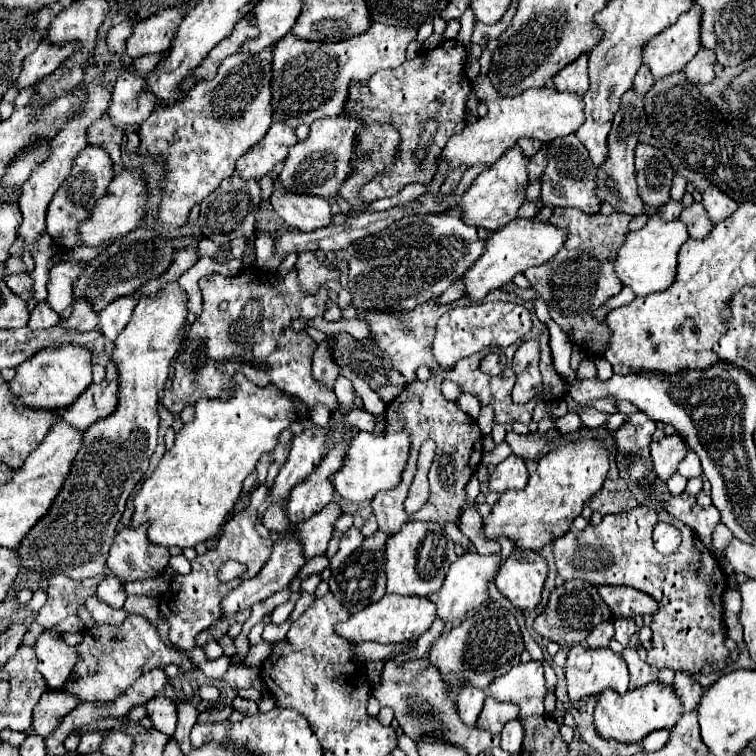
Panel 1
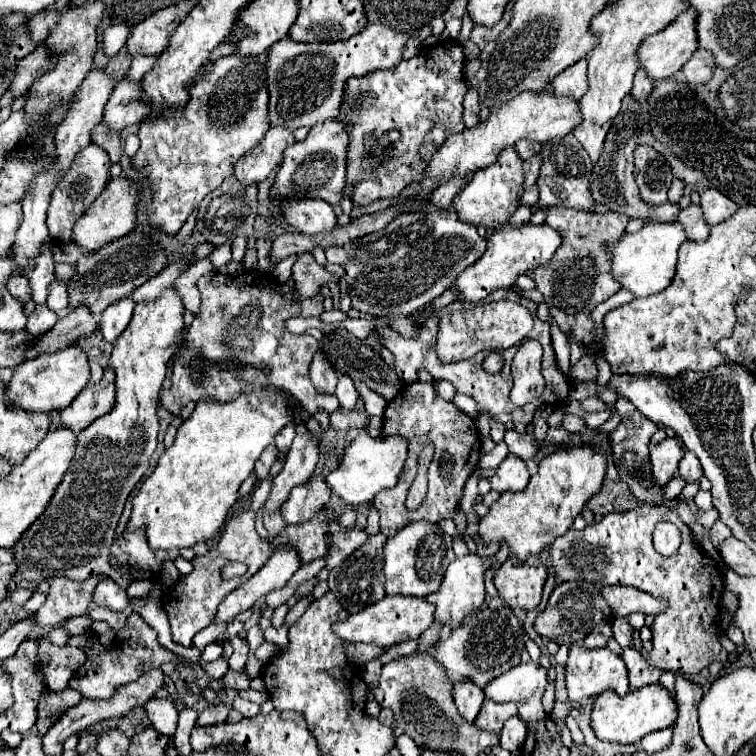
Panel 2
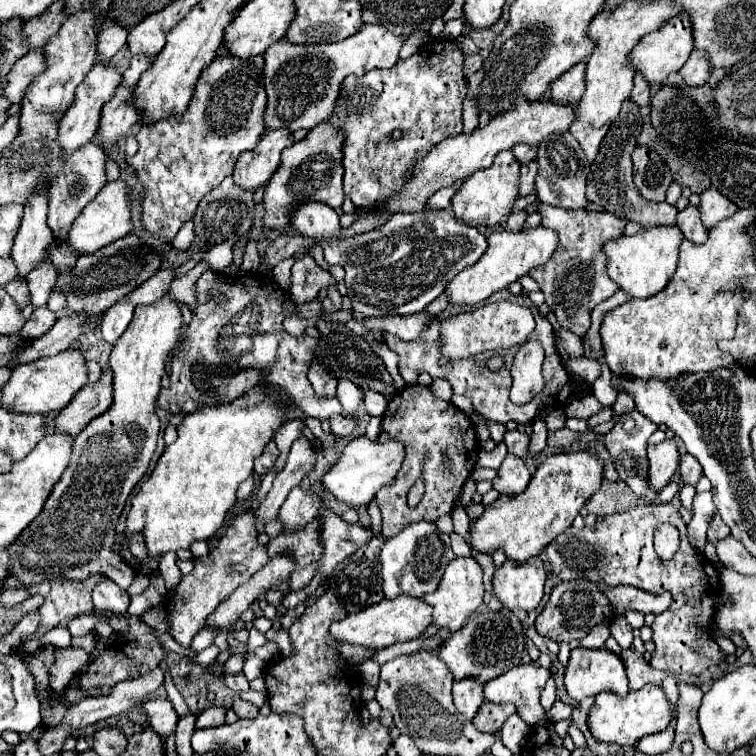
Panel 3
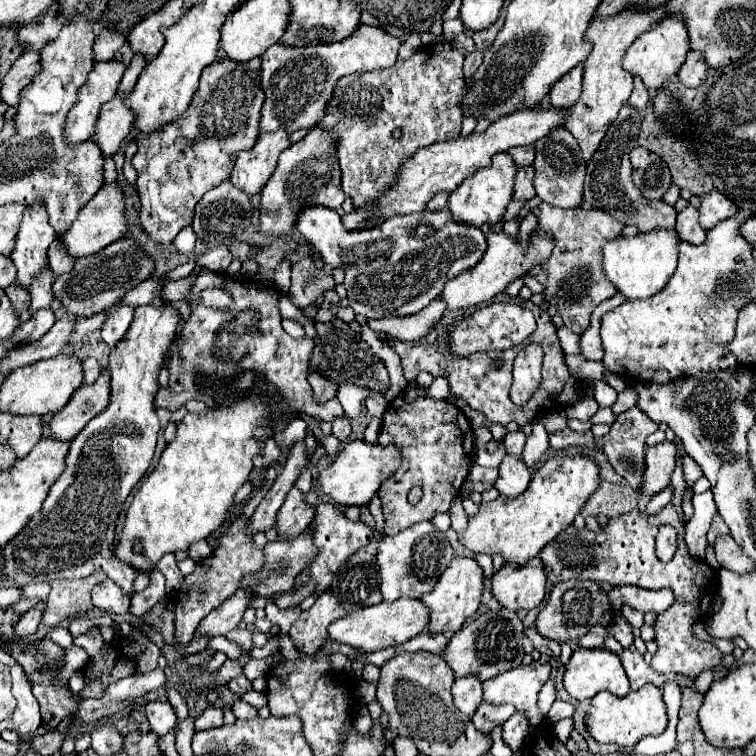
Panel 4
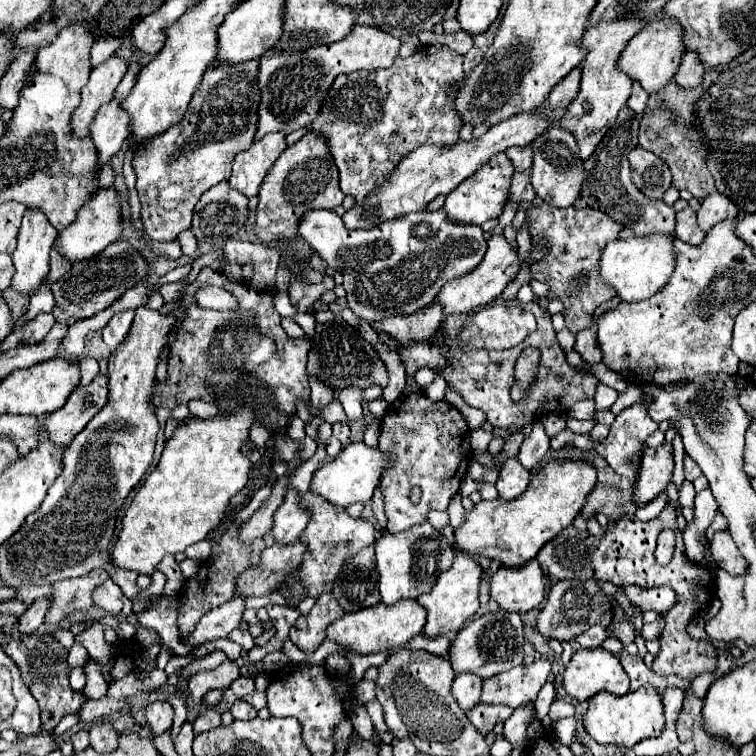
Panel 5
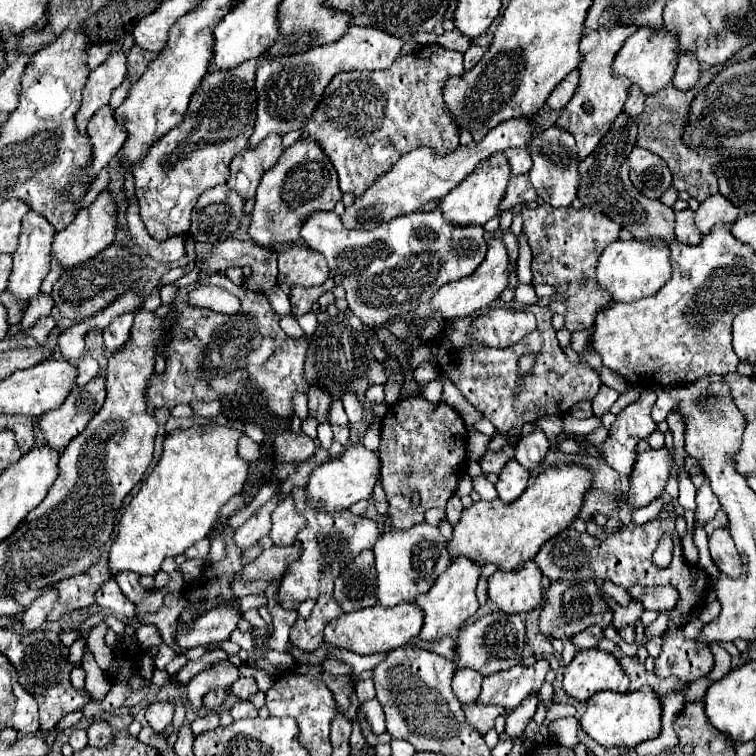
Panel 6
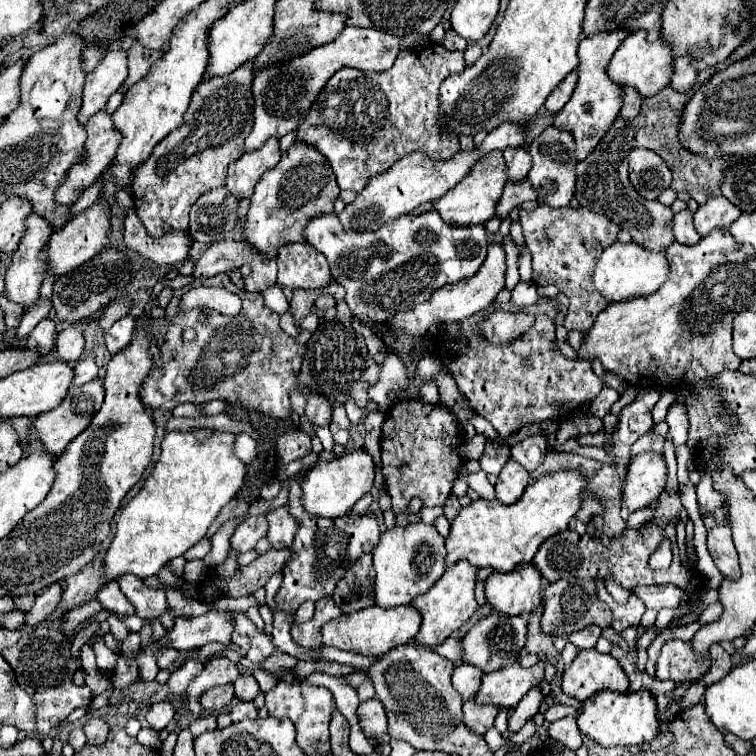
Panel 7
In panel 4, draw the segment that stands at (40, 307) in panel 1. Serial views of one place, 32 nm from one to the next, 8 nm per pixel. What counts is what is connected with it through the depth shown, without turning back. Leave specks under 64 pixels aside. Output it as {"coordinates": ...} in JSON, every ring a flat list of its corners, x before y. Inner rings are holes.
{"coordinates":[[42,308,26,324,22,324,14,332,14,336,10,340,14,344,30,344,30,342,36,342,36,340,40,340,54,326,54,322,56,322,54,312,48,310,48,308]]}

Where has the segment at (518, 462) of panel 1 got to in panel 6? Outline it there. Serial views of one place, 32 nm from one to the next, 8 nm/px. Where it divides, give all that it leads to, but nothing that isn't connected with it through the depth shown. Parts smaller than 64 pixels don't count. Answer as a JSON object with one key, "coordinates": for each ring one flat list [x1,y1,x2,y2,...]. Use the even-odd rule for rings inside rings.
{"coordinates":[[514,458,508,460,496,482,498,498,504,502,516,500,526,490,528,480,530,480,530,472,526,468,522,468]]}

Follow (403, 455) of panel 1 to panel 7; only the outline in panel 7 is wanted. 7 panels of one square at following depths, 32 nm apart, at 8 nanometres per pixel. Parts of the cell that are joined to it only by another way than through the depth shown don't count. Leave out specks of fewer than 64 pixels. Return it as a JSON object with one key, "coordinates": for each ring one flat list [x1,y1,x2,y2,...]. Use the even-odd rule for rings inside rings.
{"coordinates":[[364,448,348,450,330,462,318,462,314,468,310,468,310,472,300,484,304,490,302,496,304,508,314,516,328,516,328,518,344,516,360,498,364,498,372,490,374,476,376,476,374,458]]}

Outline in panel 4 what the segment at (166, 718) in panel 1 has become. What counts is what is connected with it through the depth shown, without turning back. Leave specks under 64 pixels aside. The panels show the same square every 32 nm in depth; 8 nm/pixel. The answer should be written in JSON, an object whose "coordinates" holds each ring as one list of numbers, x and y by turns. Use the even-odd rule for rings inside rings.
{"coordinates":[[154,700,148,702,144,708,150,722,150,730,156,732,158,736,164,736,176,728,176,714,168,700]]}

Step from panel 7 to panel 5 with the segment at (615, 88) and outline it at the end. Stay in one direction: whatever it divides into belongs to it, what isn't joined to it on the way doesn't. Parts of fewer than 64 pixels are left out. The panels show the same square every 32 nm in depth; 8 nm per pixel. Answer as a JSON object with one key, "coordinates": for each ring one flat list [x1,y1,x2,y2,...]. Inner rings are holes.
{"coordinates":[[620,18,610,22,600,22,584,32,584,46,588,48,588,56,582,62,582,86,578,98,566,108,566,114,560,120,560,126,576,138,580,146,582,160,588,160,608,128,614,124,620,108,628,102,630,90,632,90,632,78,624,76,624,72,618,70,618,58,620,52,624,52,628,40,636,36,636,32,644,30,648,26,648,20,636,20,636,18]]}

